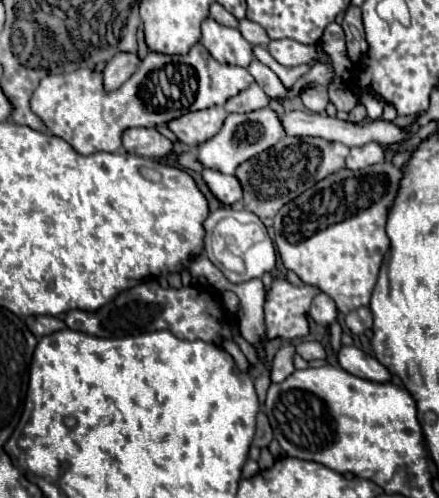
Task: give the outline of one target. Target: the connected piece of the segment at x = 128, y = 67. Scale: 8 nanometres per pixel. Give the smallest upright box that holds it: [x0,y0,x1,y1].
[103,54,139,92]

